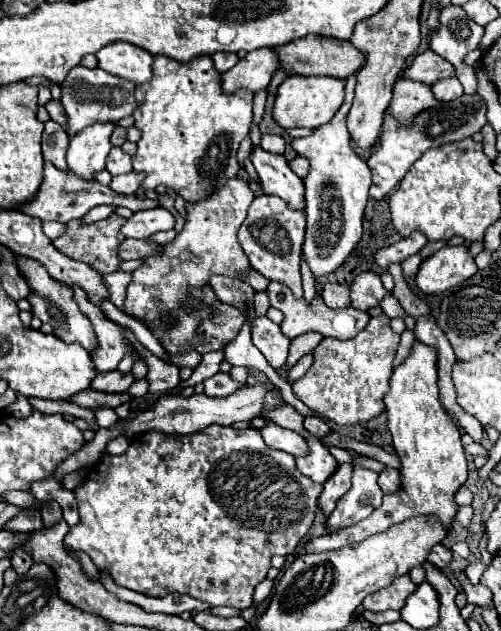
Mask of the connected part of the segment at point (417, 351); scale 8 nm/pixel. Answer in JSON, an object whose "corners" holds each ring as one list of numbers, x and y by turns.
{"corners":[[414,342,410,356,392,372,390,392,384,398,388,430,392,432,392,444,400,458,400,490,384,496,382,506,378,506,360,524,306,542,306,552,324,552,350,546,414,516,436,516,446,528,452,528,452,520,458,512,454,496,468,478,468,464,460,444,460,432,438,402,436,380,436,350]]}

